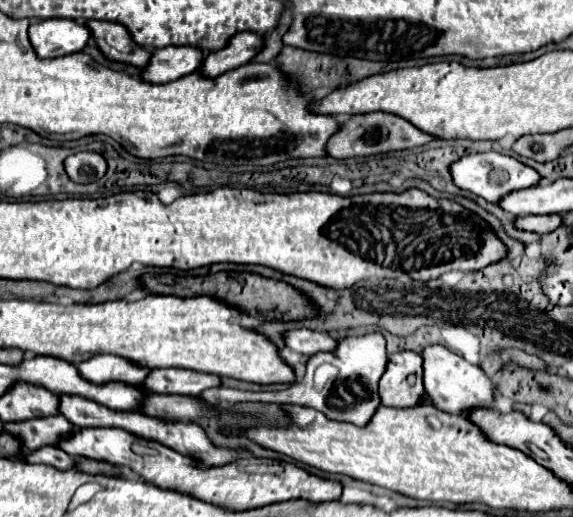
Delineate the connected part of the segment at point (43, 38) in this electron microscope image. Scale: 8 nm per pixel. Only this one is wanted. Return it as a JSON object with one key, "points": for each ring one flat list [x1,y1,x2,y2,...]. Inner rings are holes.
{"points":[[44,19,28,27,28,39,32,41,32,49,40,59,82,51,88,37,90,31,86,25,70,19]]}

